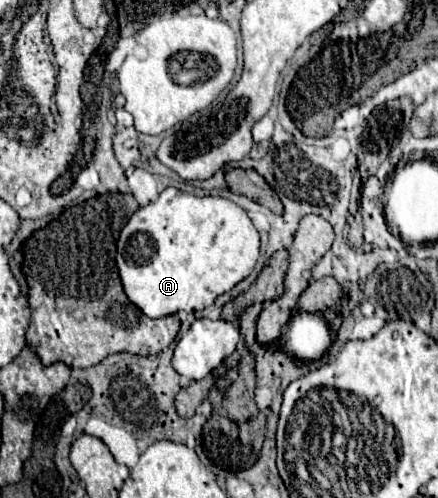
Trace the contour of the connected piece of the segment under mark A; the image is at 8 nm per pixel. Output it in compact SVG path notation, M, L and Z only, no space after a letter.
M167 187L157 201L133 213L121 229L117 241L117 267L123 289L147 317L165 317L183 309L203 311L219 295L231 291L239 281L251 275L259 257L259 233L245 209L223 197L195 197Z

